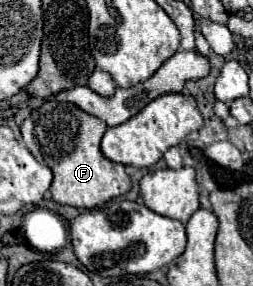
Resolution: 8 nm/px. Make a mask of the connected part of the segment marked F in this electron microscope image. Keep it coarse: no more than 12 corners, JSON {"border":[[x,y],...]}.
{"border":[[47,99],[21,123],[59,205],[95,209],[131,189],[99,149],[107,125]]}

